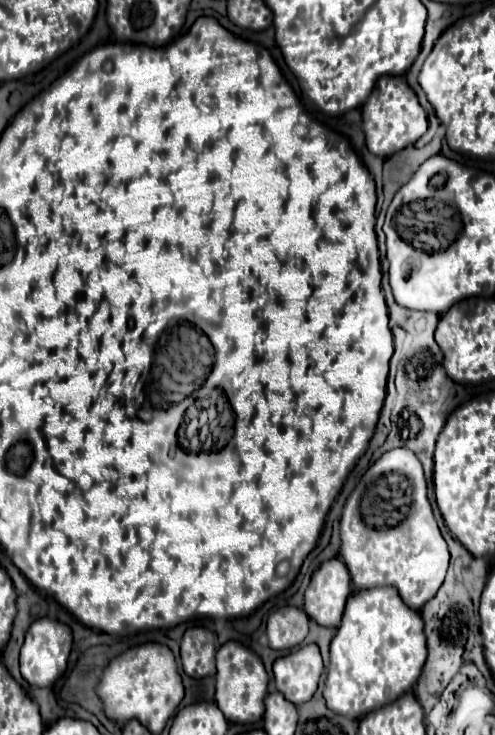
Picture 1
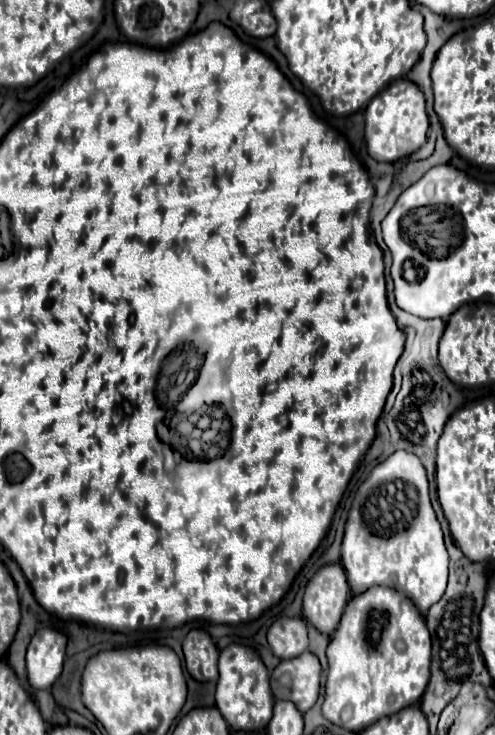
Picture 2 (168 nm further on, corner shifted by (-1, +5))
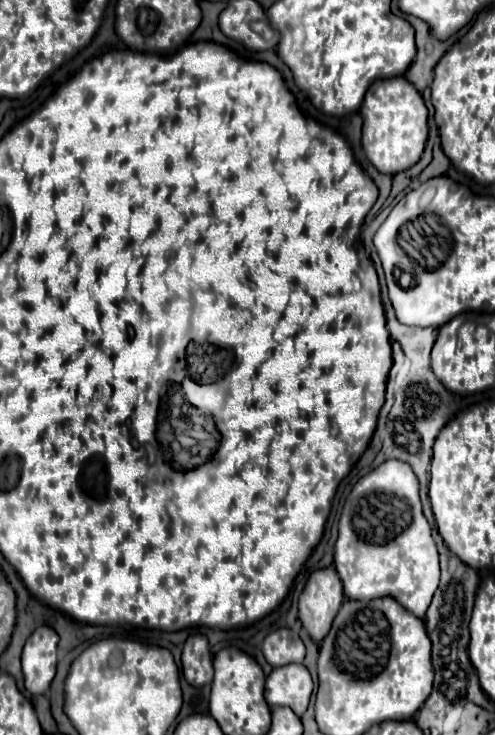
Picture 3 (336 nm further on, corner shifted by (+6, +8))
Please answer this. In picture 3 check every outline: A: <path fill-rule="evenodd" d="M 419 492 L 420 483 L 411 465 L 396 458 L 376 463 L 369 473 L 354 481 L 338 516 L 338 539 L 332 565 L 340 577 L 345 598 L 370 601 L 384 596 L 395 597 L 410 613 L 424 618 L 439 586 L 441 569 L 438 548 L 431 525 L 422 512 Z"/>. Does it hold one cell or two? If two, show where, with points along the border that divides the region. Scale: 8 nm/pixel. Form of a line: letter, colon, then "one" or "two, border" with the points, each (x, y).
A: one

